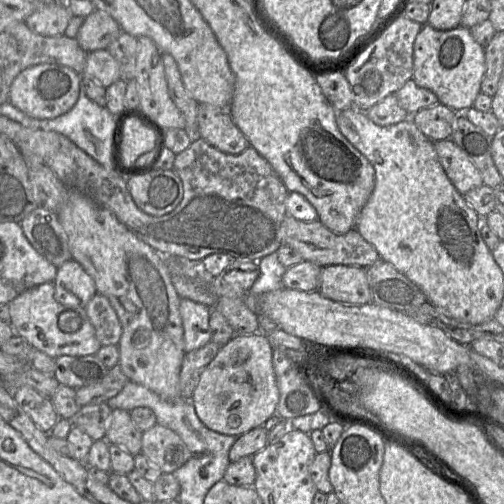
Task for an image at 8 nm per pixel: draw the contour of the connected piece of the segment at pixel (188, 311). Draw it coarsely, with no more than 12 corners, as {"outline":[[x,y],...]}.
{"outline":[[181,299],[185,353],[209,343],[211,308]]}

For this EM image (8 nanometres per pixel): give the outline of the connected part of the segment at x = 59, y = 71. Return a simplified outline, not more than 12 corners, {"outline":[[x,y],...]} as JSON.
{"outline":[[58,64],[21,71],[14,107],[37,119],[68,112],[81,75]]}

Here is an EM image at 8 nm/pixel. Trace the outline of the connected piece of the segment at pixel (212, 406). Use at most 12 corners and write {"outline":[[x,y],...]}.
{"outline":[[267,335],[234,337],[191,402],[210,430],[240,436],[277,414]]}

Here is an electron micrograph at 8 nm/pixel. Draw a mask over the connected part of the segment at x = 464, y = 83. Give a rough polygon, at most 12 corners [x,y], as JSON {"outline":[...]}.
{"outline":[[429,24],[413,77],[454,111],[481,92],[484,48],[462,25]]}

